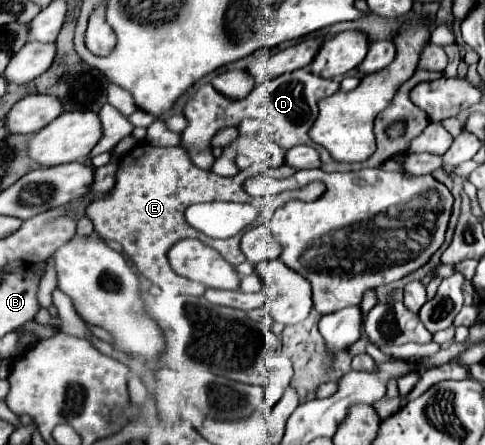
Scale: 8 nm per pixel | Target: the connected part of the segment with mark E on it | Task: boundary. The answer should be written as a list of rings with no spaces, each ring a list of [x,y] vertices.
[[[146,141],[136,145],[130,153],[126,153],[120,161],[120,169],[116,173],[116,185],[112,189],[112,195],[104,201],[96,201],[88,207],[86,215],[94,223],[94,231],[108,241],[118,241],[124,247],[124,253],[130,257],[130,261],[136,265],[136,269],[156,283],[162,291],[172,291],[178,295],[202,295],[204,287],[196,281],[190,281],[186,277],[176,275],[170,269],[168,263],[168,249],[178,243],[180,239],[200,239],[202,243],[214,247],[230,265],[240,265],[246,261],[244,253],[240,251],[240,235],[234,235],[232,239],[210,239],[204,233],[196,231],[190,227],[184,219],[184,209],[194,203],[204,203],[204,201],[248,201],[258,209],[258,217],[252,223],[252,227],[258,227],[262,223],[268,223],[274,215],[274,211],[284,205],[286,201],[314,201],[324,193],[324,183],[314,181],[302,189],[288,191],[284,195],[276,197],[264,197],[256,199],[250,197],[244,189],[242,183],[252,175],[252,165],[242,169],[234,177],[218,177],[212,171],[198,169],[196,165],[190,163],[186,151],[182,147],[154,147]]]

